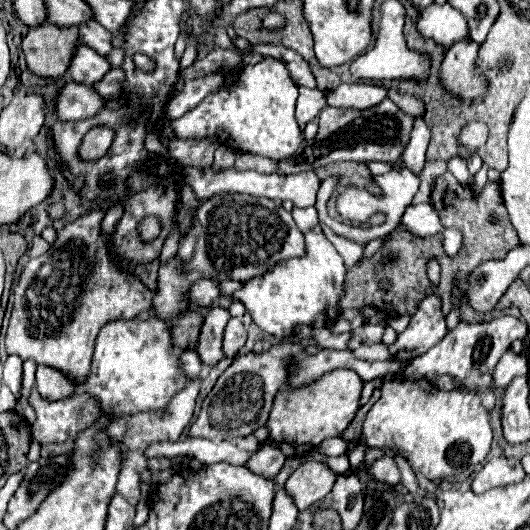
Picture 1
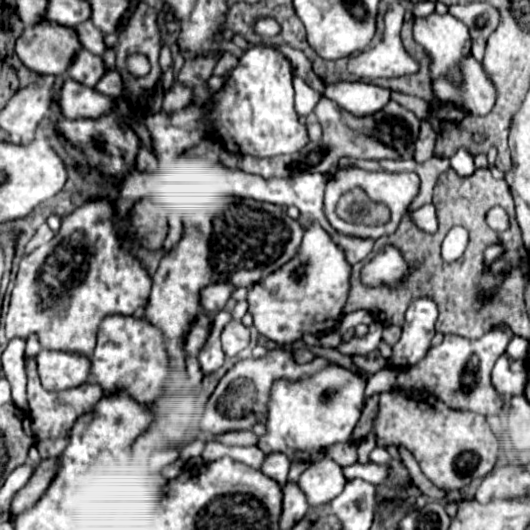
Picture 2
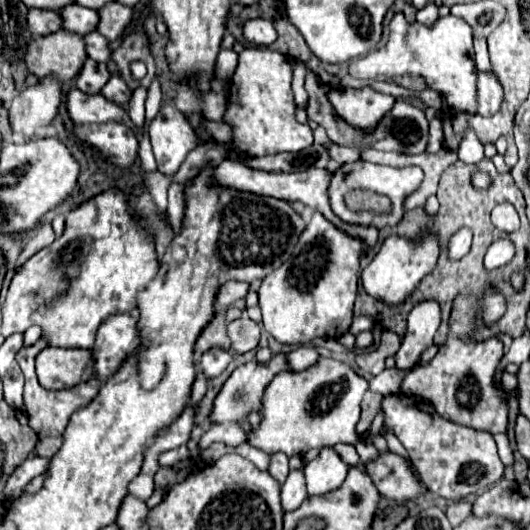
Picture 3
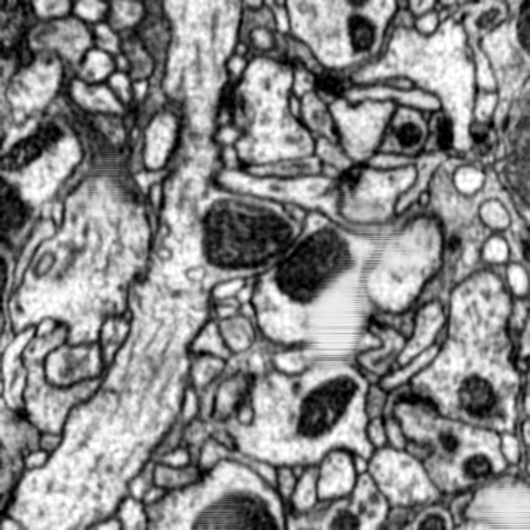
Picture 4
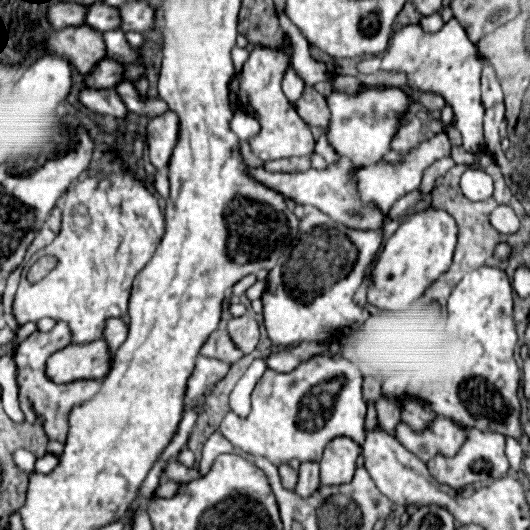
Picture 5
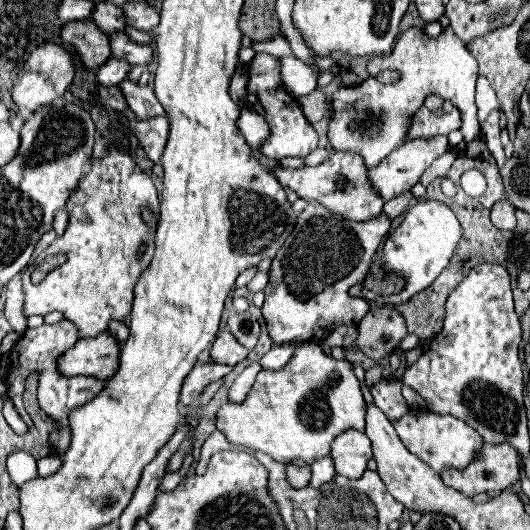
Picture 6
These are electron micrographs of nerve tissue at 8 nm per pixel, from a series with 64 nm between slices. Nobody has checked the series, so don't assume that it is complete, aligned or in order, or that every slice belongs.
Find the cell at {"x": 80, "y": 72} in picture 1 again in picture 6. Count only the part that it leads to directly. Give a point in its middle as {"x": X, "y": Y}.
{"x": 111, "y": 74}

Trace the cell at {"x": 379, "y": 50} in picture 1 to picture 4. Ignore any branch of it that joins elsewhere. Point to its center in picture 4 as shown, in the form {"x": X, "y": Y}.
{"x": 440, "y": 62}

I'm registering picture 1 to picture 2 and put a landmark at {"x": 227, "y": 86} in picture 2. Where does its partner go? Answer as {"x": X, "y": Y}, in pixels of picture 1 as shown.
{"x": 234, "y": 88}

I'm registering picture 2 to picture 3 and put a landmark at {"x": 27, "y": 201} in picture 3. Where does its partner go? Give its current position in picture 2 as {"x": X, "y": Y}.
{"x": 22, "y": 198}

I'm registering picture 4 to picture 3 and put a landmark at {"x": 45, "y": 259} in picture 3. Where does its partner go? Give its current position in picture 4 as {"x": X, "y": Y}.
{"x": 49, "y": 252}

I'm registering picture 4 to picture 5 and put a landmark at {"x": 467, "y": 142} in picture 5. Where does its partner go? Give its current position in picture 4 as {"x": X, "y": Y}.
{"x": 461, "y": 139}

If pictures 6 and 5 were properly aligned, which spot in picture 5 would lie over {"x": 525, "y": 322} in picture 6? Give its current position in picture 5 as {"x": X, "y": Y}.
{"x": 526, "y": 325}

